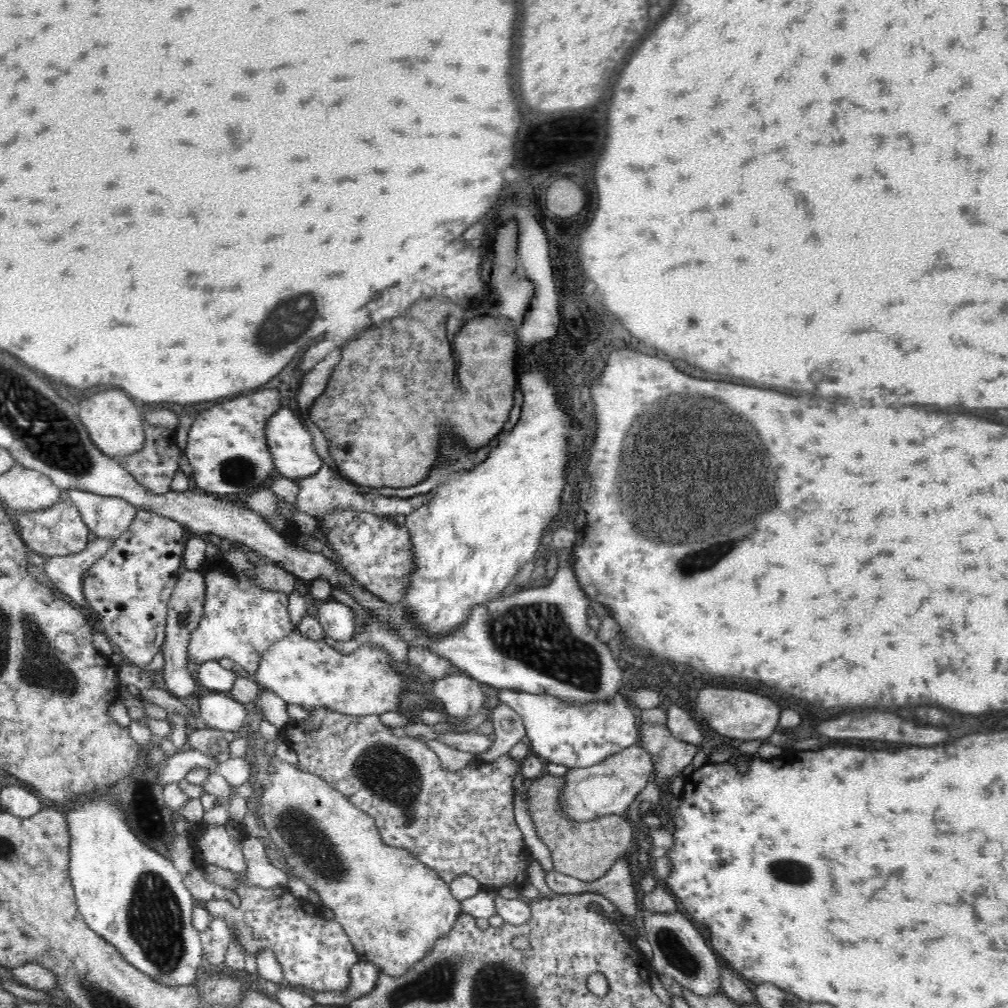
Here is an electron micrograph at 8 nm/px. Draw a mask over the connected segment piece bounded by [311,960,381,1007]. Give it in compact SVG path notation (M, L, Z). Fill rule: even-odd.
M367 960L352 965L349 985L341 992L311 992L316 1003L324 1006L344 1007L350 1000L356 1000L374 990L381 970Z

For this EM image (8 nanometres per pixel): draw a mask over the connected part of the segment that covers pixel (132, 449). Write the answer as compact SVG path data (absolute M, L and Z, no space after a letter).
M120 388L100 391L88 400L80 402L80 414L78 415L84 423L92 443L102 453L113 459L137 453L146 442L146 433L144 433L142 416L137 401L130 398Z

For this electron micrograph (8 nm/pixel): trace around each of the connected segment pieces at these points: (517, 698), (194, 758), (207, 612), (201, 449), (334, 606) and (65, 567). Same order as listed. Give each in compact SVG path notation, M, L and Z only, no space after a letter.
M500 689L498 698L520 715L534 752L568 768L594 766L612 754L637 744L640 736L638 712L620 694L614 695L611 701L566 703L548 693Z
M192 748L179 750L166 762L166 765L160 765L160 770L156 774L157 780L161 788L170 783L178 784L186 778L186 773L194 768L207 768L213 771L221 759L222 757L211 757Z
M223 561L204 572L206 598L198 628L188 643L188 658L198 664L220 658L238 662L253 678L263 654L294 628L289 619L289 595L277 590L263 590L244 575L231 570Z
M276 388L270 390L260 390L247 396L236 397L235 399L223 402L199 412L190 424L189 438L185 454L190 466L192 466L192 478L194 482L203 487L206 495L216 497L226 497L233 500L243 498L246 494L251 494L258 488L268 486L271 480L279 477L272 461L272 455L268 450L268 440L266 439L266 422L270 420L272 414L276 414L282 408L282 396Z
M328 600L319 607L317 615L326 636L337 641L354 638L354 613L346 604Z
M95 539L88 543L86 550L78 554L44 557L45 563L40 567L61 592L71 596L76 604L84 608L88 606L83 595L84 576L90 566L114 546L114 542L114 539Z

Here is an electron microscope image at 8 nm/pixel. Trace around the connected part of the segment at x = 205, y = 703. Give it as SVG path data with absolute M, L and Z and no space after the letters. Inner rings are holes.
M211 691L200 698L199 706L202 720L208 728L239 733L246 727L244 703L232 699L228 693Z

